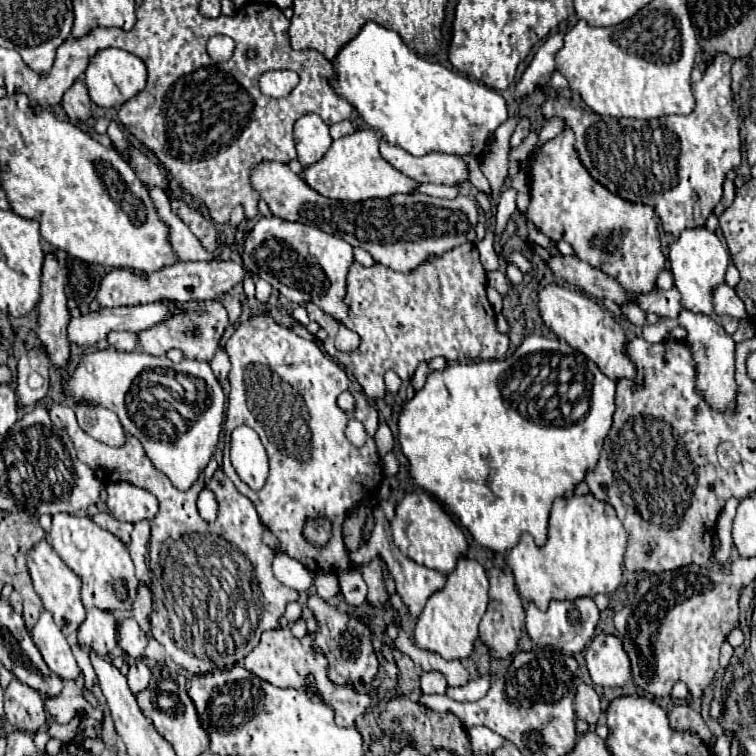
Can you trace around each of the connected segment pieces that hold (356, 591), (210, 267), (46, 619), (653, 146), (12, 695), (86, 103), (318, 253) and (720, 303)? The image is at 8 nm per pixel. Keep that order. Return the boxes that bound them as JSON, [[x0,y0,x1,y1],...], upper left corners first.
[[338,570,366,608],[96,260,246,308],[30,612,80,680],[540,54,742,238],[4,678,48,734],[62,82,92,124],[244,216,354,326],[714,284,746,320]]

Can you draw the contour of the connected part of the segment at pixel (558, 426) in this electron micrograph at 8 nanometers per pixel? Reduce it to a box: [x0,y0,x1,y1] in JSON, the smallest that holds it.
[398,336,616,552]

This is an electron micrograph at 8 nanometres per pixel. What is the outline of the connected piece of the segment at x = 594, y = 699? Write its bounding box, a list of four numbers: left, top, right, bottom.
[574,684,602,724]

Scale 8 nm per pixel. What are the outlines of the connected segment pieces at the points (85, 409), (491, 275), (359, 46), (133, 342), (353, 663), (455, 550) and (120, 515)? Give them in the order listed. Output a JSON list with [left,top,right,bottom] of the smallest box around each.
[[74,400,126,446],[488,270,508,296],[334,22,506,158],[108,332,138,352],[308,594,378,686],[392,492,468,574],[108,482,158,524]]

